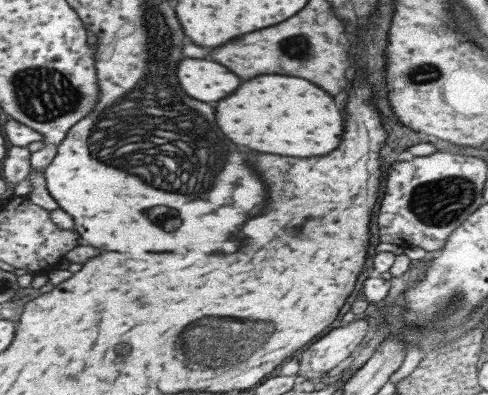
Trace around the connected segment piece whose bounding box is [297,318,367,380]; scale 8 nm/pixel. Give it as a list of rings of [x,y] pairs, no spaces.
[[[359,318],[344,327],[333,328],[325,336],[319,337],[319,340],[303,352],[299,361],[298,378],[321,378],[325,372],[329,372],[329,368],[337,366],[353,352],[353,348],[365,336],[365,330],[367,322]]]

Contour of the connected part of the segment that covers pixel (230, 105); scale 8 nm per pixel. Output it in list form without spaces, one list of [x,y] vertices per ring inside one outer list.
[[[259,76],[249,80],[235,92],[231,98],[219,102],[219,126],[235,144],[251,146],[259,152],[281,154],[281,156],[297,156],[297,158],[311,158],[311,156],[325,156],[335,150],[343,136],[343,114],[321,88],[313,86],[309,80],[295,78],[295,76]]]

